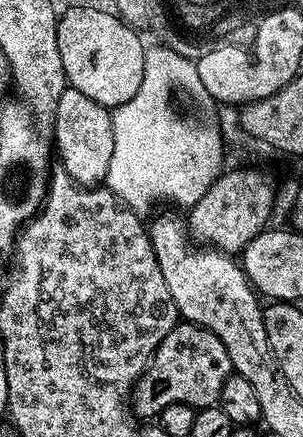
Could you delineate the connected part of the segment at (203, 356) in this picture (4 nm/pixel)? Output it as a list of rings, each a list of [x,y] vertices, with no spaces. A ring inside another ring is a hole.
[[[187,322],[177,323],[166,338],[158,346],[158,350],[152,356],[152,362],[132,390],[130,397],[130,407],[137,417],[152,416],[159,417],[160,411],[171,404],[185,404],[194,409],[210,408],[219,401],[222,394],[222,386],[226,386],[226,378],[233,375],[230,354],[226,354],[226,346],[210,330],[206,330],[197,324]]]

